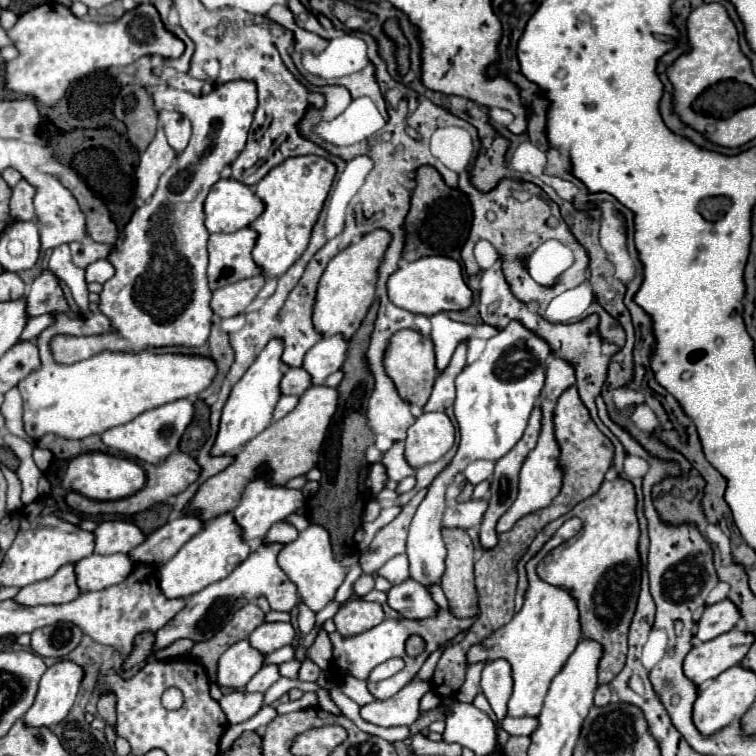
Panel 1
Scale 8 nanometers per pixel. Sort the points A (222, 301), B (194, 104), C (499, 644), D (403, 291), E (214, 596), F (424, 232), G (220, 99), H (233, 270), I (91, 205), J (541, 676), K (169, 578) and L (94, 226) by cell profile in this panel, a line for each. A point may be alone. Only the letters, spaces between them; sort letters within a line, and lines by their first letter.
A
B G
C J
D
E
F
H
I L
K

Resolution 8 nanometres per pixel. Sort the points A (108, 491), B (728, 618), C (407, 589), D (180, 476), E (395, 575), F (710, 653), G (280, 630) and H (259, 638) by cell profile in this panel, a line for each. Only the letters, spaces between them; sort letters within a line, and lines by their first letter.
A
B
C
D
E
F
G H

